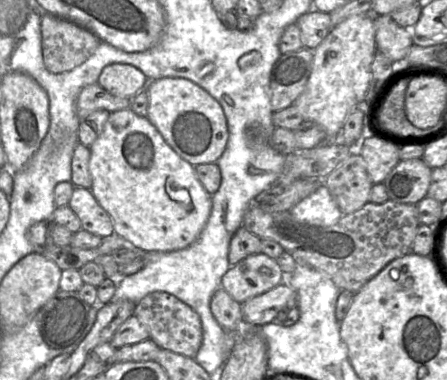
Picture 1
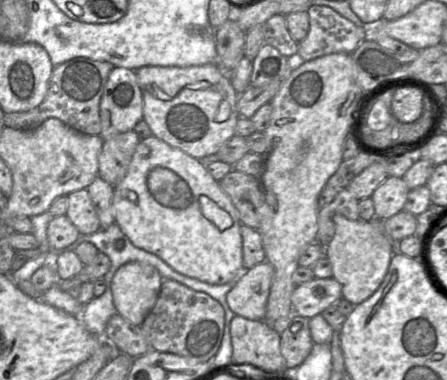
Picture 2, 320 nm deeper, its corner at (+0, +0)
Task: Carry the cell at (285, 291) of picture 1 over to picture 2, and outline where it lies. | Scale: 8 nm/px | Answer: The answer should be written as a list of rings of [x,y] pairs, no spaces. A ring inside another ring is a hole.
[[[314,278],[295,287],[292,296],[292,315],[311,318],[321,314],[342,297],[342,286],[334,278]]]

